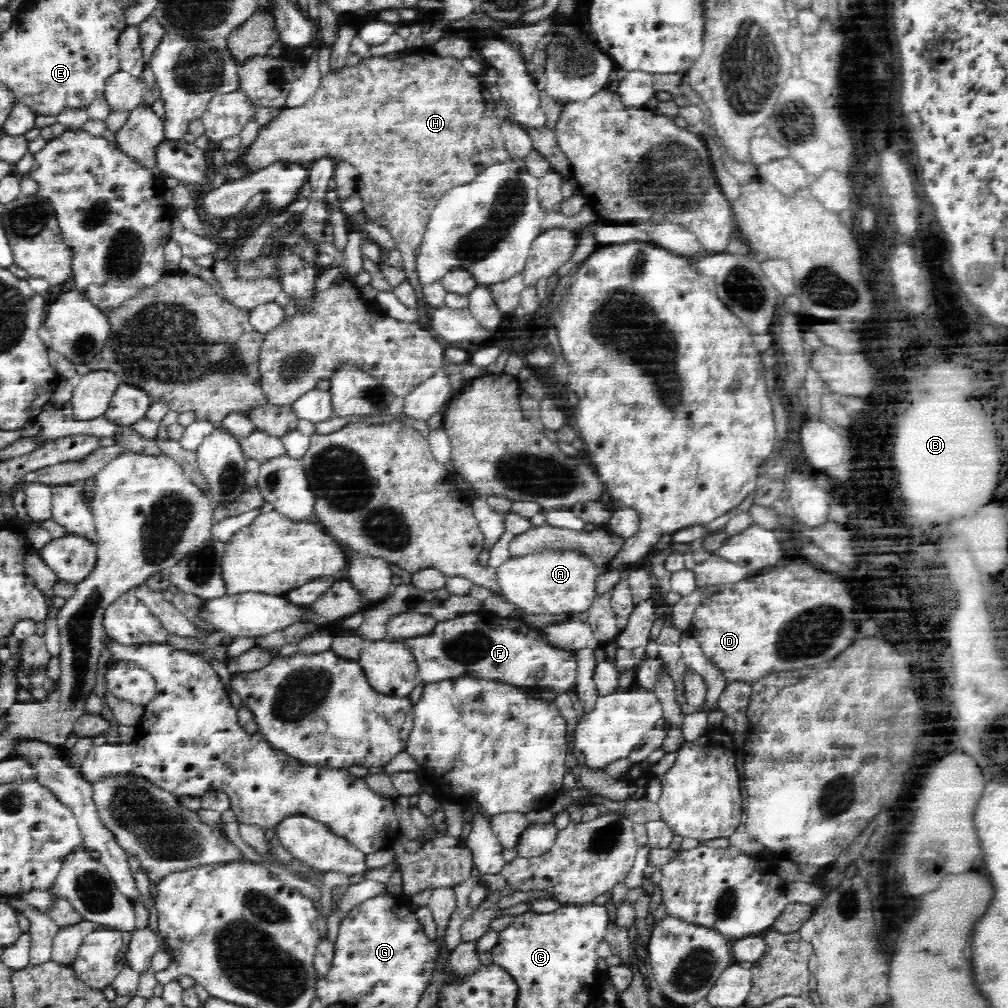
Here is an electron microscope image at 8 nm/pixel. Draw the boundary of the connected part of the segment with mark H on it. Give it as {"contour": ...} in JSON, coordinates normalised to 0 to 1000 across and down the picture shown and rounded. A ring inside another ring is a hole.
{"contour":[[[410,50],[410,54],[402,52],[399,56],[391,58],[391,60],[385,60],[383,55],[378,57],[371,57],[359,60],[353,66],[345,67],[340,66],[335,71],[326,71],[323,74],[319,74],[317,79],[317,85],[315,89],[312,91],[312,95],[296,107],[284,107],[278,108],[278,111],[262,125],[258,124],[256,127],[256,133],[254,137],[250,139],[250,143],[244,147],[244,151],[237,155],[237,165],[244,171],[244,175],[252,173],[260,169],[260,167],[266,167],[270,163],[298,163],[306,165],[312,158],[316,158],[318,155],[327,154],[332,160],[345,160],[351,164],[351,167],[356,171],[356,178],[354,179],[354,189],[357,192],[360,200],[360,209],[369,217],[375,219],[375,222],[383,225],[389,236],[391,237],[393,246],[398,250],[401,257],[400,270],[403,272],[404,280],[407,281],[413,294],[415,294],[415,321],[417,325],[424,326],[427,323],[427,315],[425,313],[426,304],[421,299],[419,294],[419,283],[416,282],[416,275],[412,268],[412,260],[414,254],[411,251],[413,245],[416,244],[418,234],[422,227],[422,220],[425,218],[426,210],[430,205],[430,202],[445,188],[451,186],[452,183],[464,183],[464,179],[470,179],[472,174],[477,170],[476,167],[482,167],[487,163],[494,163],[506,160],[504,154],[500,149],[500,138],[497,134],[497,122],[489,115],[488,110],[482,106],[480,96],[478,96],[478,90],[480,86],[478,79],[472,74],[466,73],[460,65],[454,61],[454,59],[448,57],[440,57],[433,55],[426,50]]]}

